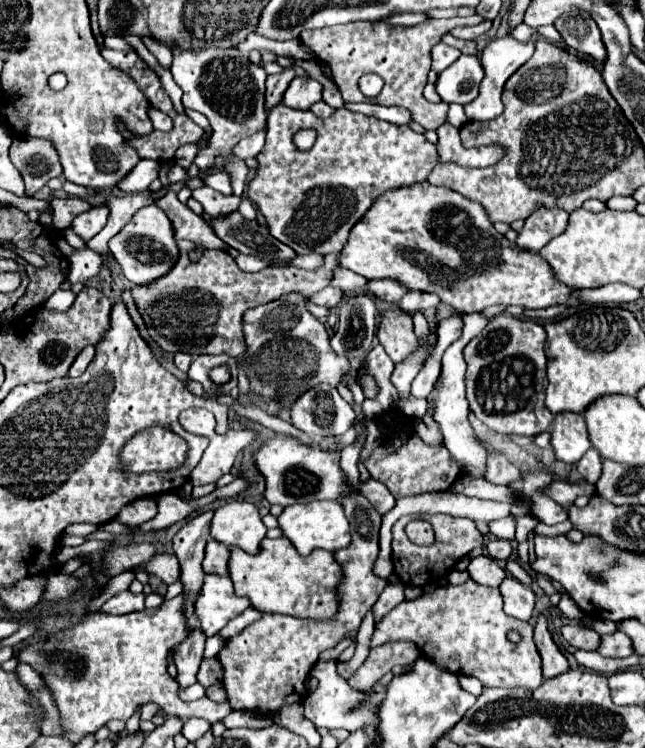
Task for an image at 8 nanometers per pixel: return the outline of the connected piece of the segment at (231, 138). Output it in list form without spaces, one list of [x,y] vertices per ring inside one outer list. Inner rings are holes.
[[[173,46],[171,74],[183,90],[183,106],[193,108],[207,116],[213,130],[207,146],[195,156],[199,166],[199,176],[211,168],[215,156],[229,156],[231,148],[245,136],[267,130],[267,110],[265,110],[265,70],[249,62],[245,54],[237,48],[179,48]],[[231,114],[231,118],[227,116]]]

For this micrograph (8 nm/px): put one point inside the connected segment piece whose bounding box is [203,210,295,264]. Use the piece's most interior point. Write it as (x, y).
(248, 237)

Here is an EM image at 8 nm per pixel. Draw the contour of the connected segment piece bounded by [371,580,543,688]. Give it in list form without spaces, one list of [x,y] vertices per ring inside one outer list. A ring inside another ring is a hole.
[[[473,580],[465,584],[439,586],[415,600],[405,600],[395,606],[377,626],[371,638],[371,648],[391,640],[413,640],[421,654],[445,666],[453,674],[475,676],[483,686],[499,688],[537,688],[543,682],[541,656],[533,642],[533,626],[517,622],[503,612],[499,588],[485,588]],[[517,630],[523,640],[513,644],[505,632]]]

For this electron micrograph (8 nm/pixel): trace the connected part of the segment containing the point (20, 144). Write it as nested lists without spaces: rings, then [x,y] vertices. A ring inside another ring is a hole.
[[[13,136],[9,158],[21,172],[29,196],[41,190],[51,178],[59,178],[63,174],[59,154],[55,146],[49,144],[49,140],[33,136]]]

